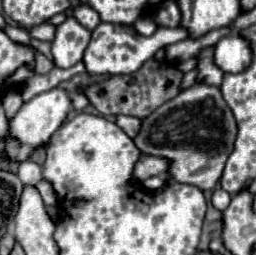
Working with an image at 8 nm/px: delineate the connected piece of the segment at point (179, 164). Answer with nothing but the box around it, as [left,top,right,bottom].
[134,84,236,190]

